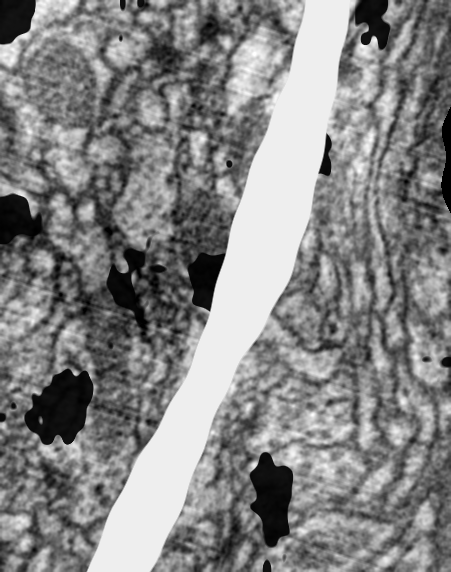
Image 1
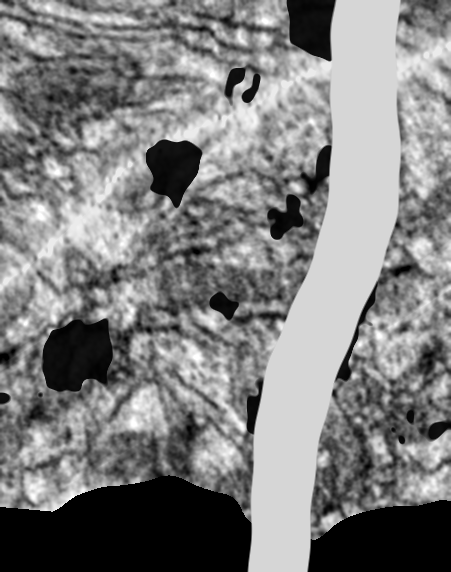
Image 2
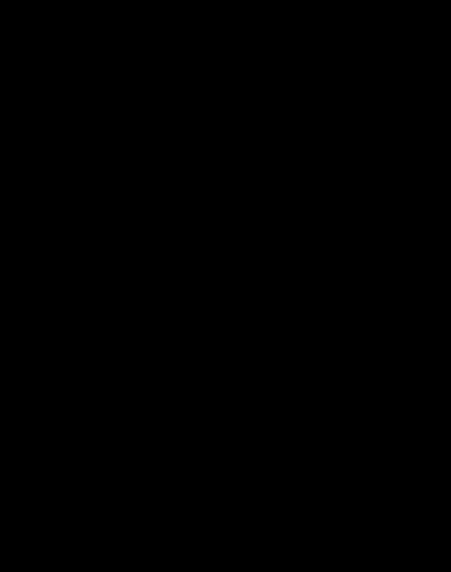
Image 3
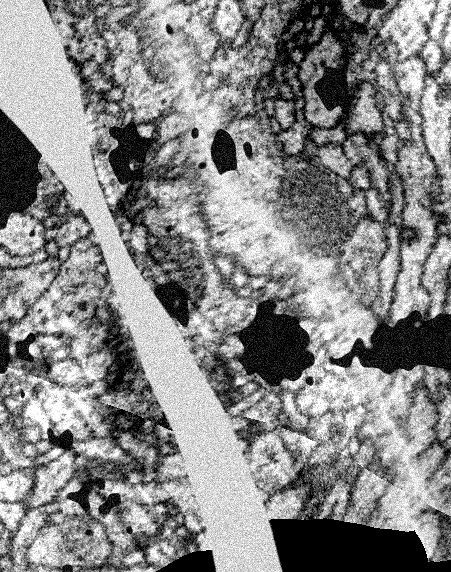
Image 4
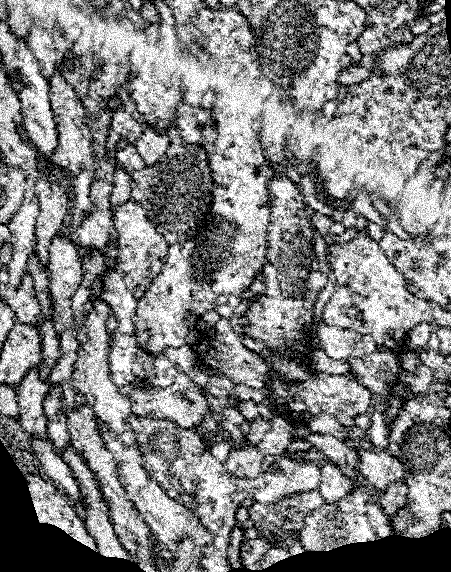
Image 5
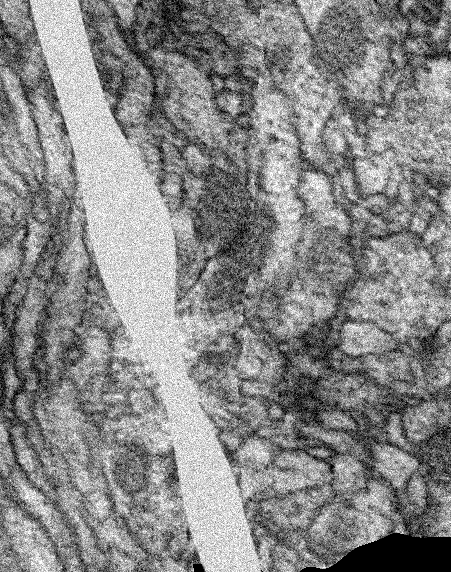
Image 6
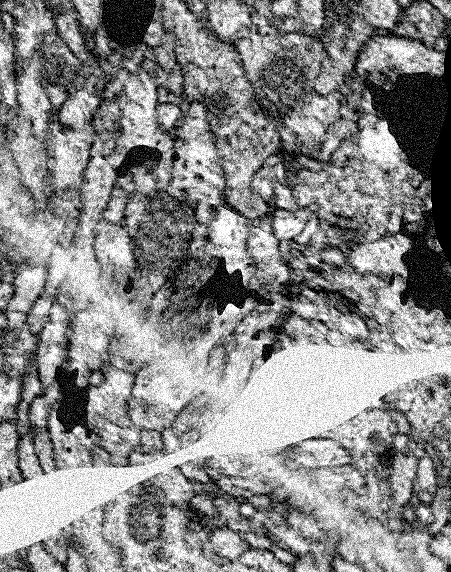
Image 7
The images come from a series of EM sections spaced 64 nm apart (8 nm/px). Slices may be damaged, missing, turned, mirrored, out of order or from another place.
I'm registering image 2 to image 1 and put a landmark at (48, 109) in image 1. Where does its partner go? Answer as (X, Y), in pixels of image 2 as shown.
(14, 308)

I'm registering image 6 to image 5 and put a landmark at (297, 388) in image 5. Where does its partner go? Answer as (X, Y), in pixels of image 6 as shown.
(311, 385)

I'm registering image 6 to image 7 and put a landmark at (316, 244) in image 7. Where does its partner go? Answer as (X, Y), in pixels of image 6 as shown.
(406, 194)

